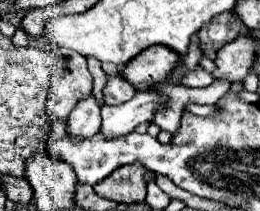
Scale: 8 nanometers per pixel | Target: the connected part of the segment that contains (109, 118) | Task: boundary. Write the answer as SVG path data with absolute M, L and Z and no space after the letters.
M158 86L144 92L136 92L132 100L118 106L104 104L100 132L106 138L120 138L132 134L142 122L150 122L154 118L156 108L160 108L164 102L164 98L156 94L156 88Z

